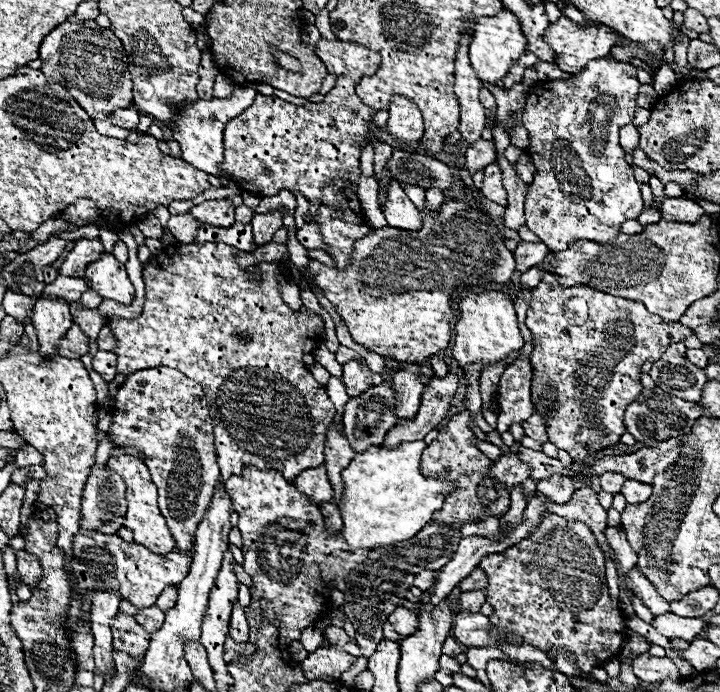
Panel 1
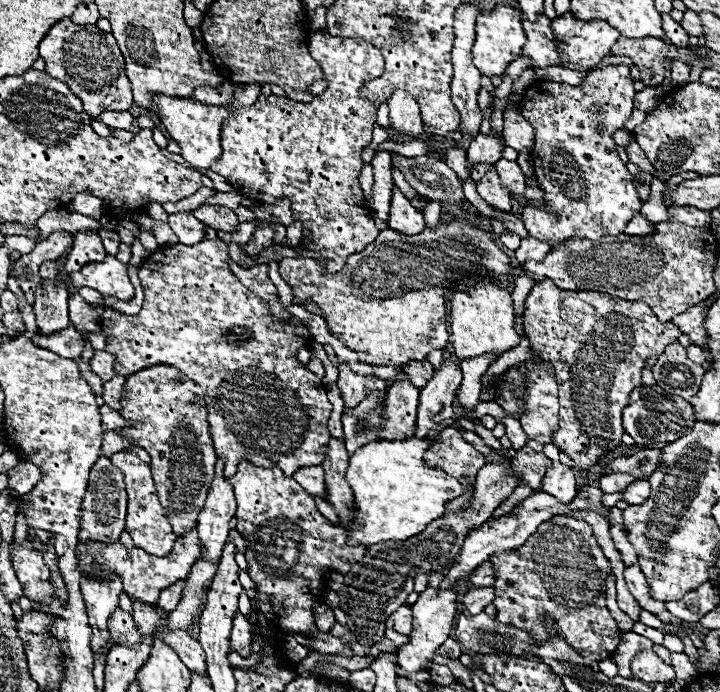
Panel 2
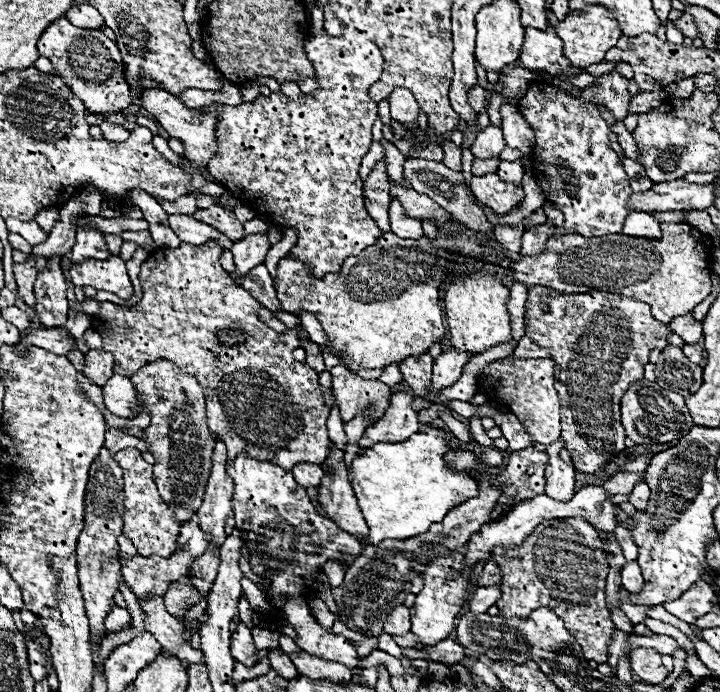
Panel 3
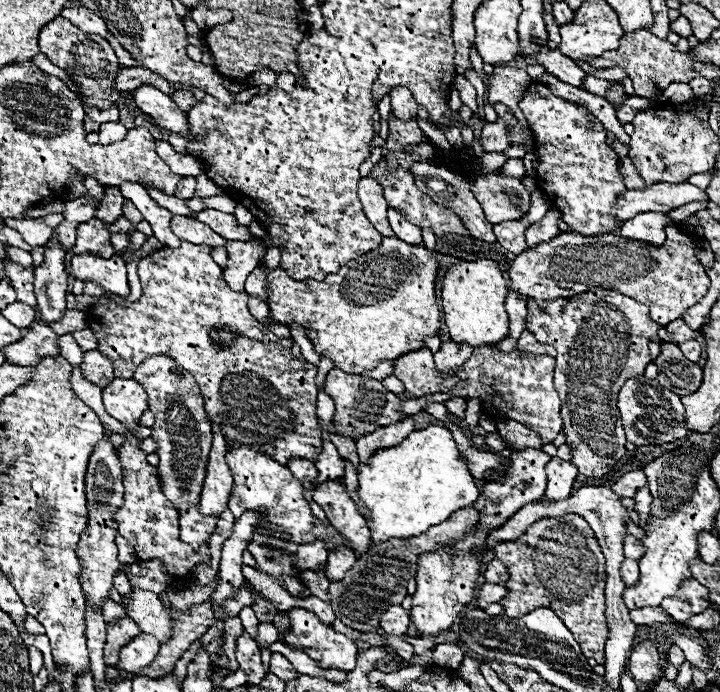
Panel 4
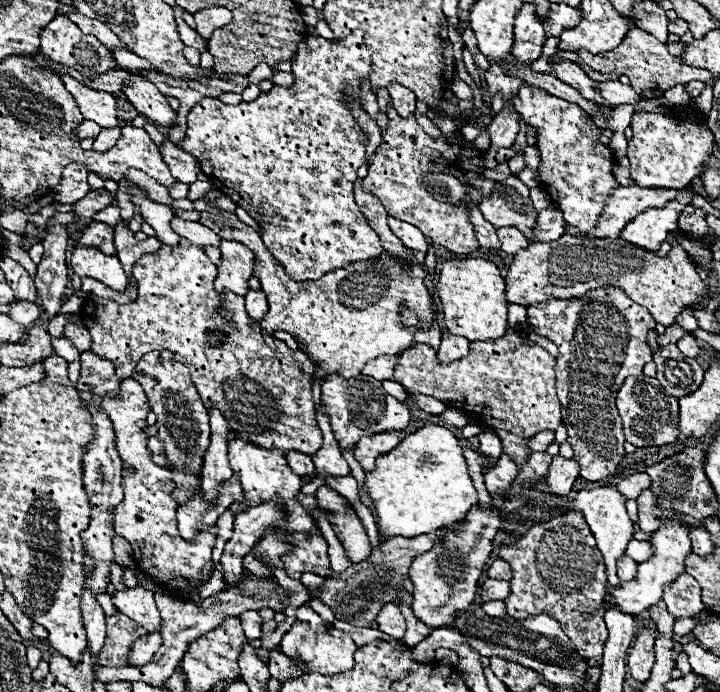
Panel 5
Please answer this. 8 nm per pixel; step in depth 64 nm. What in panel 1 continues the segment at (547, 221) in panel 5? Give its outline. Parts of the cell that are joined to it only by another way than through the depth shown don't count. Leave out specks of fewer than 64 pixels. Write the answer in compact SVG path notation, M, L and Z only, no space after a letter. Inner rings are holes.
M522 242L522 244L518 244L518 248L514 250L518 272L526 272L528 268L544 262L544 256L548 252L550 252L550 248L546 248L546 244L542 244L542 242Z

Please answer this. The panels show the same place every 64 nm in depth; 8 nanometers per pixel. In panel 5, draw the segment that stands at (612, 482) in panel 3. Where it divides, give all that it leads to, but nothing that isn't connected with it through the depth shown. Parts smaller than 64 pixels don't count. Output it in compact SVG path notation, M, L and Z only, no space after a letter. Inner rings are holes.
M634 474L634 476L628 476L624 478L620 484L618 484L618 490L628 498L628 500L636 500L636 496L650 488L652 486L652 480L648 474Z

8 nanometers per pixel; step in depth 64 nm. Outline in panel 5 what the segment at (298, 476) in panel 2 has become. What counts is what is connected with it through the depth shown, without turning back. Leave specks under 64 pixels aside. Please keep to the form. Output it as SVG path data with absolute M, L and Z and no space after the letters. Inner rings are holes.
M296 450L296 452L288 452L286 458L288 458L290 468L298 476L310 476L314 472L314 464L312 464L312 458L310 456L306 456L306 454L302 454L302 452Z

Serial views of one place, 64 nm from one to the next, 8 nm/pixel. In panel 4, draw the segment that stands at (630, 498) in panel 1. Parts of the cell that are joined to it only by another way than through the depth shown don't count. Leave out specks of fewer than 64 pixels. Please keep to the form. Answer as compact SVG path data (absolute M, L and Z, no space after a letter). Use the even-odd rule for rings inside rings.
M646 486L640 488L640 490L636 492L634 500L636 500L636 512L638 512L638 516L640 516L640 526L644 528L646 522L648 522L648 518L650 518L650 504L652 504L650 490L648 490Z

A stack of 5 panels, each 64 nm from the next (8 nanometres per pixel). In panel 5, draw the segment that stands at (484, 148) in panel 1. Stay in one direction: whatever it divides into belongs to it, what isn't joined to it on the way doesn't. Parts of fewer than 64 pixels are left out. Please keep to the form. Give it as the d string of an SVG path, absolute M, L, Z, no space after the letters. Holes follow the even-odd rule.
M504 106L494 120L488 124L488 132L490 132L490 144L494 148L508 148L514 144L516 134L520 132L520 114L516 114L516 110L512 106Z

